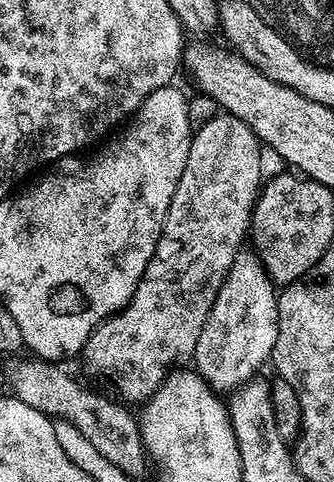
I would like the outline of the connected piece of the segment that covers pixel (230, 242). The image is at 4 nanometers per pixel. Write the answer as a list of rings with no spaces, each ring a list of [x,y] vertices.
[[[223,111],[217,112],[204,126],[193,132],[190,151],[186,155],[186,167],[182,167],[182,179],[178,179],[178,187],[174,187],[174,195],[170,199],[170,207],[166,211],[166,219],[160,232],[160,238],[156,244],[156,250],[146,267],[146,271],[142,275],[142,279],[138,283],[138,287],[128,301],[128,304],[123,309],[119,309],[117,313],[113,313],[112,316],[105,319],[93,331],[88,337],[88,341],[84,344],[82,360],[84,360],[85,367],[90,372],[97,373],[98,376],[105,377],[108,381],[113,381],[120,388],[121,395],[125,397],[121,398],[125,402],[133,403],[132,401],[137,401],[137,403],[143,403],[147,401],[148,398],[154,395],[154,391],[158,391],[158,387],[164,384],[165,377],[177,367],[183,366],[195,351],[196,344],[198,343],[198,335],[202,335],[202,327],[210,315],[210,307],[214,307],[214,299],[218,295],[218,287],[224,282],[224,276],[228,274],[236,256],[242,252],[242,245],[240,243],[243,239],[245,242],[250,233],[252,208],[256,206],[256,198],[262,188],[262,178],[259,173],[260,149],[261,143],[254,135],[254,131],[250,131],[250,127],[246,127],[246,123],[242,123],[242,119],[231,117],[230,114]]]

